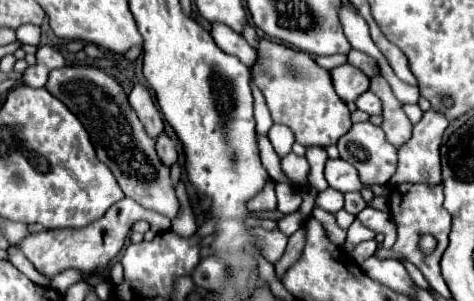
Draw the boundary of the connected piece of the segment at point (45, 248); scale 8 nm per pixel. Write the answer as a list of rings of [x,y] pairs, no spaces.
[[[124,197],[122,201],[112,205],[102,219],[90,223],[84,229],[54,229],[54,231],[32,233],[18,247],[34,263],[34,267],[48,279],[52,279],[54,275],[58,275],[60,271],[70,269],[70,267],[80,269],[82,273],[94,273],[94,271],[102,271],[118,255],[118,251],[124,247],[124,239],[128,237],[132,223],[138,219],[150,221],[152,231],[156,231],[156,233],[170,229],[168,217],[148,211],[148,209],[142,209],[136,201]]]

